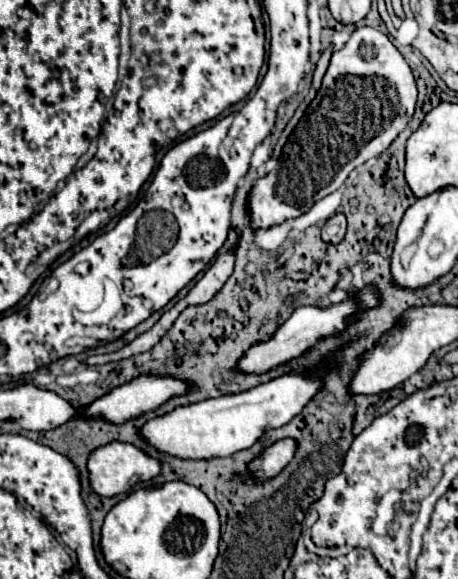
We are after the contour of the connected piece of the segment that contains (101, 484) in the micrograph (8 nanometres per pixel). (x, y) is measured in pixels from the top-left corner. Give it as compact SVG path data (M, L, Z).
M108 443L100 449L96 449L88 457L90 485L98 495L104 495L104 497L126 493L140 481L150 481L150 479L158 477L162 467L164 467L164 463L160 459L150 457L148 453L144 453L142 449L138 449L136 445L130 445L130 443Z

